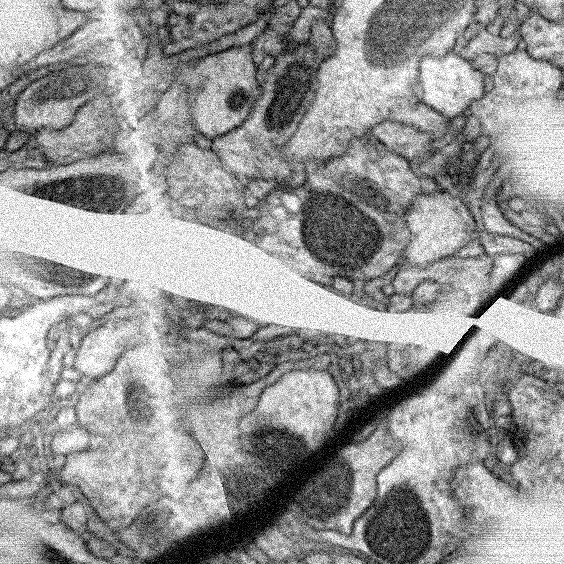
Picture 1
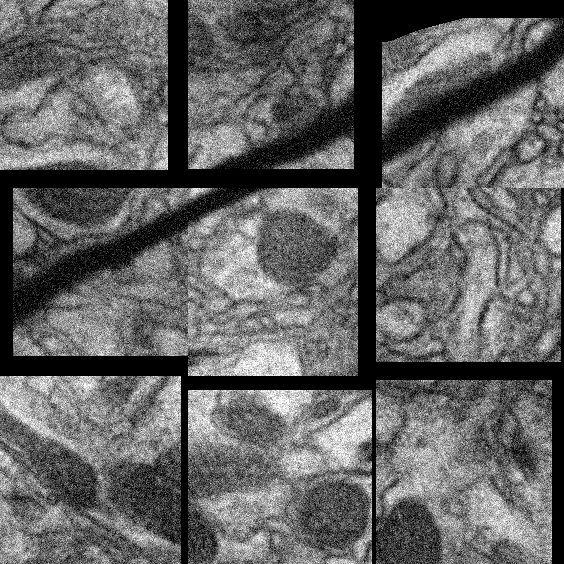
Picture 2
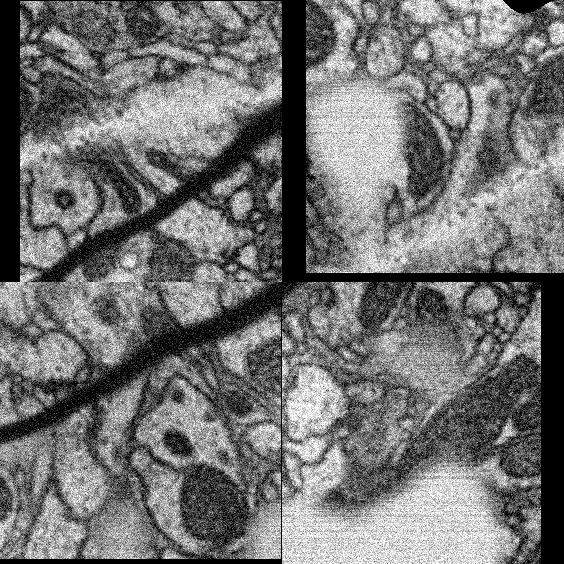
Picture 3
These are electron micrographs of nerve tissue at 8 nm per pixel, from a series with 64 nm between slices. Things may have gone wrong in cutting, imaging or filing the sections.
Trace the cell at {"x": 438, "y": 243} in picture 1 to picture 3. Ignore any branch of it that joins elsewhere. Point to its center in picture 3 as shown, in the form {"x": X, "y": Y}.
{"x": 191, "y": 298}

